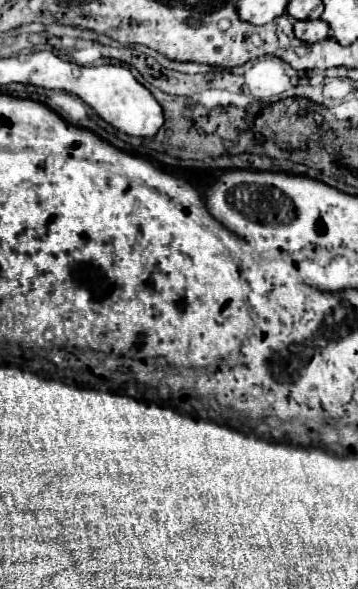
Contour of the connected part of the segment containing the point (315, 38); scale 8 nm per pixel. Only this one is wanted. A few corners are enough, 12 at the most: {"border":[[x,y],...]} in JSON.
{"border":[[321,19],[295,21],[295,37],[307,43],[327,39],[329,25]]}

